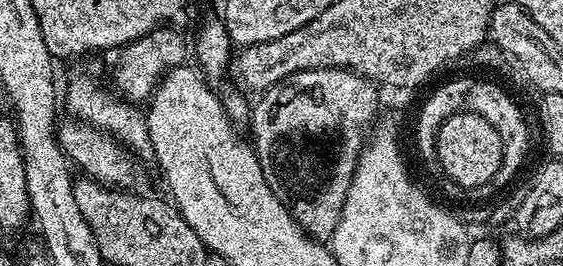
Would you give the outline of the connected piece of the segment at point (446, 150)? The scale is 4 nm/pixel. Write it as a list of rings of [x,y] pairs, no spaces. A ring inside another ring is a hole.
[[[467,108],[441,124],[437,133],[436,150],[436,161],[439,168],[444,169],[445,176],[450,181],[465,186],[468,192],[491,182],[494,172],[498,172],[502,164],[502,139],[498,132],[482,116]]]

